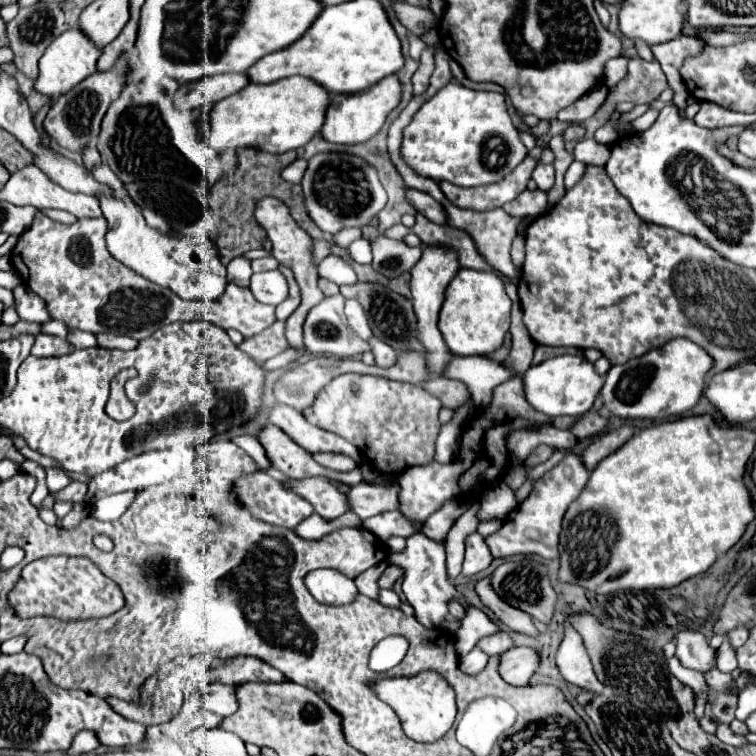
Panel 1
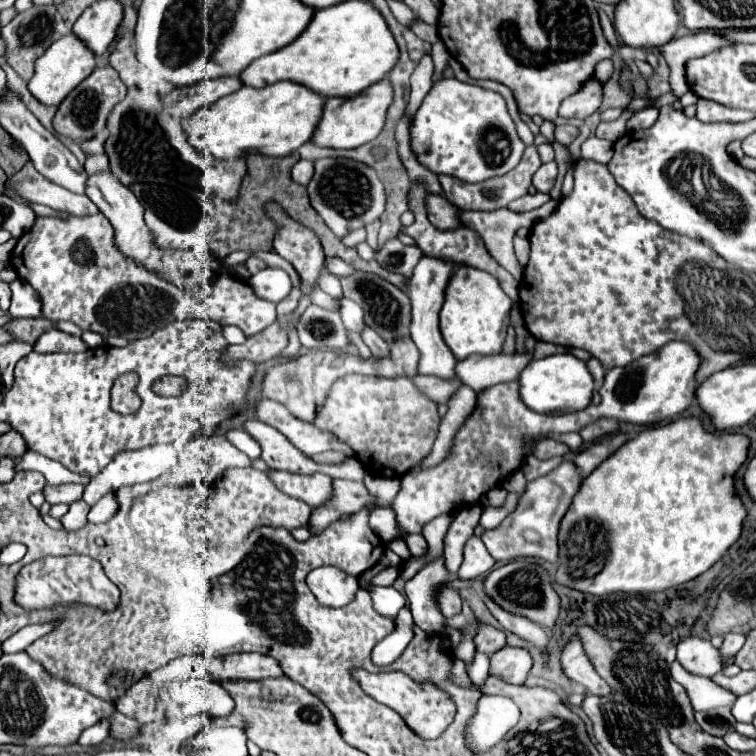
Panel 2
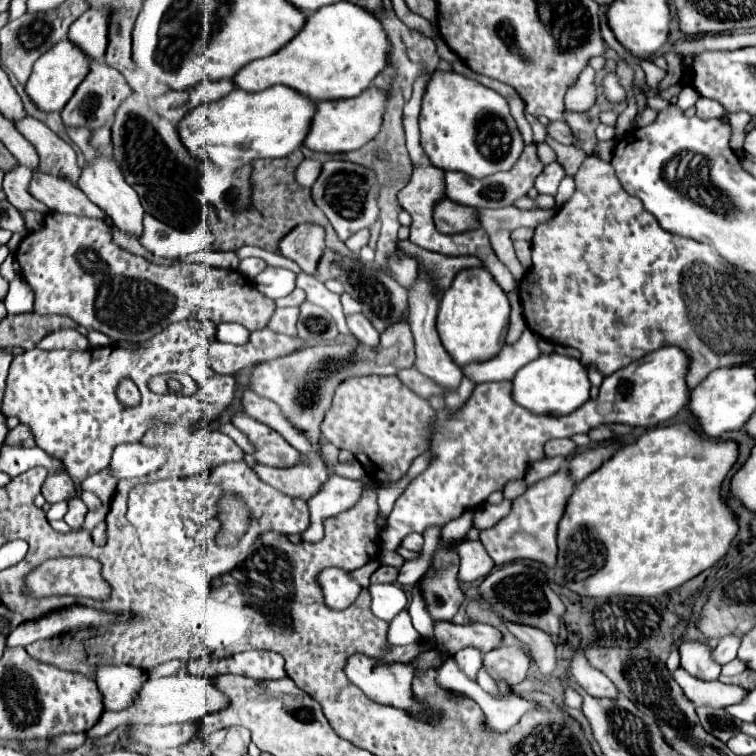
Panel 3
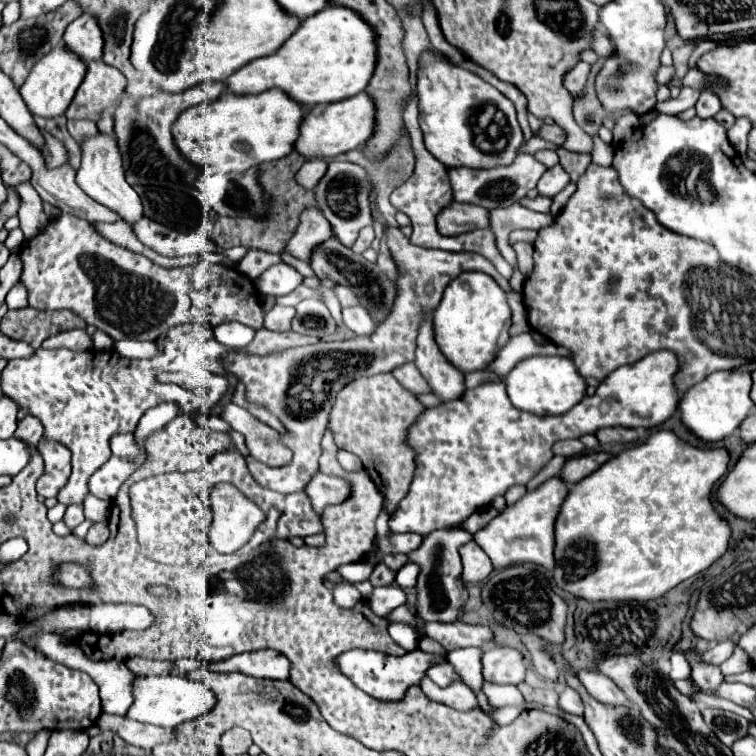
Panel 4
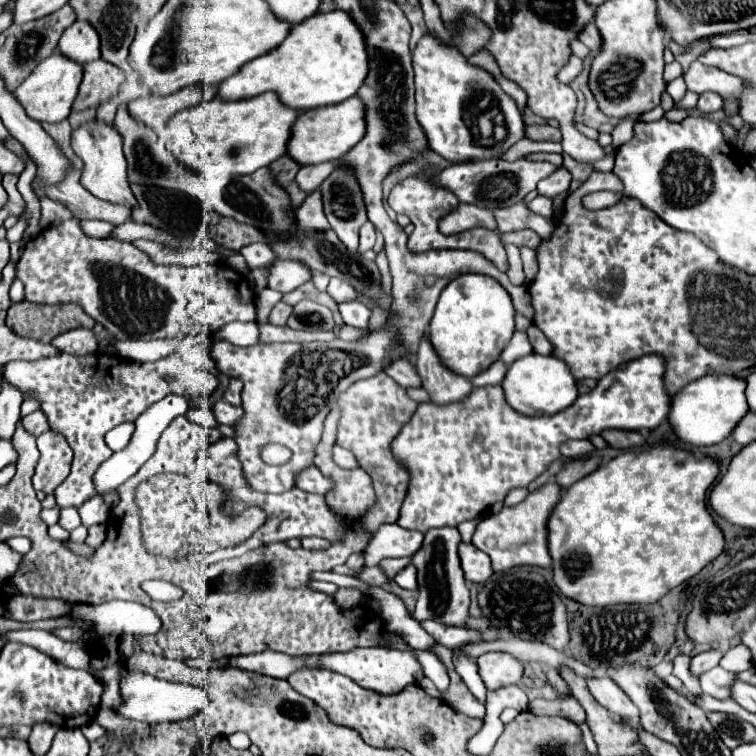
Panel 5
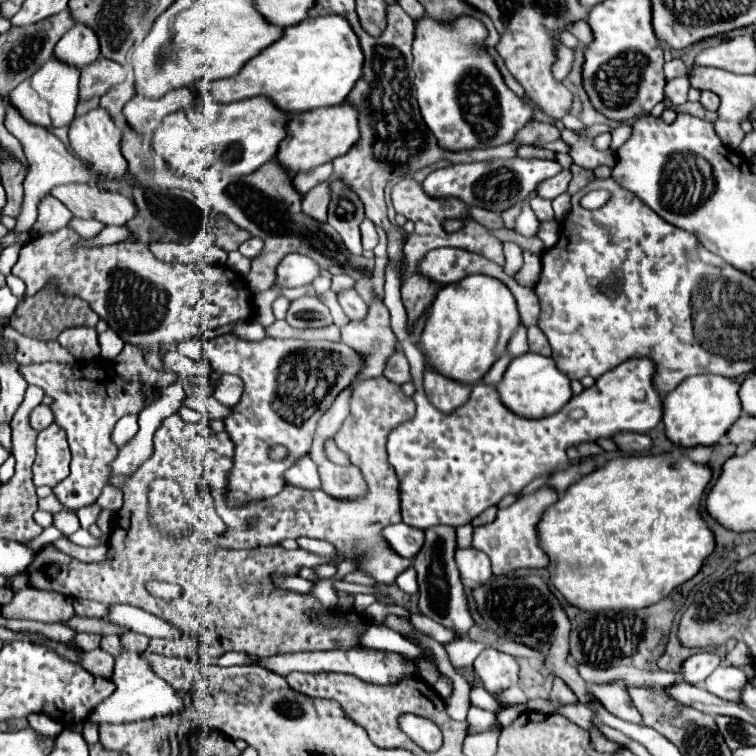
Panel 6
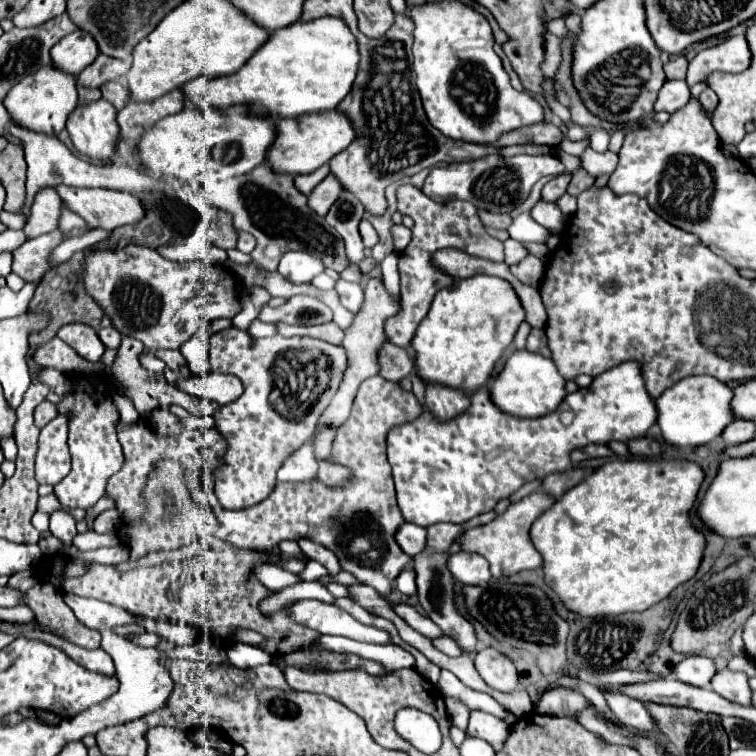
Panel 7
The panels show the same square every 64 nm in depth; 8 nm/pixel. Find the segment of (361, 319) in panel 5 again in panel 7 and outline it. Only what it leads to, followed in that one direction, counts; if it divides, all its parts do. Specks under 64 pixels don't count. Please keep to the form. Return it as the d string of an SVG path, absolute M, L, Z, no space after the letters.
M338 280L336 282L336 292L340 296L340 302L346 310L350 310L352 314L358 314L360 308L362 308L362 302L364 302L364 292L358 284L352 284L352 282L344 282L344 280Z

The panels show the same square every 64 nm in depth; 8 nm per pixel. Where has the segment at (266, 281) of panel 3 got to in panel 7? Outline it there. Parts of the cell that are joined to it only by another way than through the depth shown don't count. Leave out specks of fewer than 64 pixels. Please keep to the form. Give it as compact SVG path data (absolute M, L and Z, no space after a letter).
M286 252L278 264L278 272L292 284L308 284L314 276L324 272L324 264L306 252Z

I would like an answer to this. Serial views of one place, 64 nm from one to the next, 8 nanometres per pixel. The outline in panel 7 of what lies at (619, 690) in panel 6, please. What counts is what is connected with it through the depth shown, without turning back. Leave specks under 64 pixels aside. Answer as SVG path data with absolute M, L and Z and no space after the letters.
M602 690L612 714L616 716L616 720L620 720L622 724L626 726L632 726L632 728L638 728L638 730L658 730L652 720L650 720L650 714L646 712L646 708L634 700L634 698L628 698L626 694L622 692L610 692L610 690Z

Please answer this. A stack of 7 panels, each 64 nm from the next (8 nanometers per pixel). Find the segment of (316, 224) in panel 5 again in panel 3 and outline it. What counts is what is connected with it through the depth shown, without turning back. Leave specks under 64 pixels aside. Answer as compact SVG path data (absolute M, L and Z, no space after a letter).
M300 224L292 228L278 246L278 252L294 260L306 274L314 274L324 254L324 228L316 224Z

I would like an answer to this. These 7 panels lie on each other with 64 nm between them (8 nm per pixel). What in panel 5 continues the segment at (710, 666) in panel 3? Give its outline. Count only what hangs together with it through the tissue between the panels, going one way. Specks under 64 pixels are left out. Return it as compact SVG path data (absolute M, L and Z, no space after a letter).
M720 666L704 672L698 676L700 680L700 686L704 690L704 694L708 696L714 696L718 700L724 700L724 698L730 698L730 686L734 682L734 674L722 670Z

